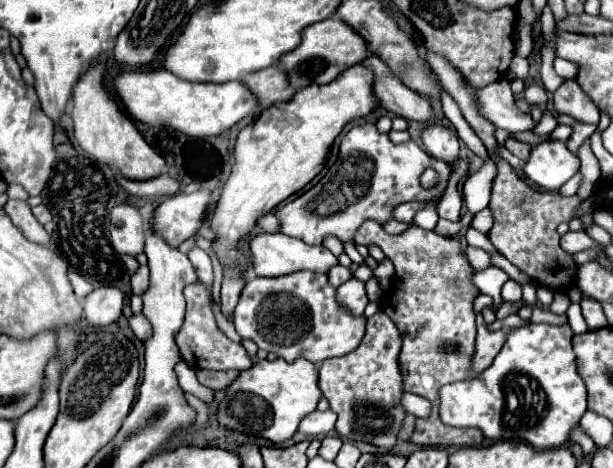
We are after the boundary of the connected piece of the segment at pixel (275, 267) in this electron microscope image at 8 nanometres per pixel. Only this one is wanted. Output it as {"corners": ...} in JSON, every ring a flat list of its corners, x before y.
{"corners":[[258,234,250,240,252,262,256,276,284,276,298,270,312,270,312,272,328,272,332,266,338,264,338,258,324,246,308,246,306,242,286,236,286,234]]}

